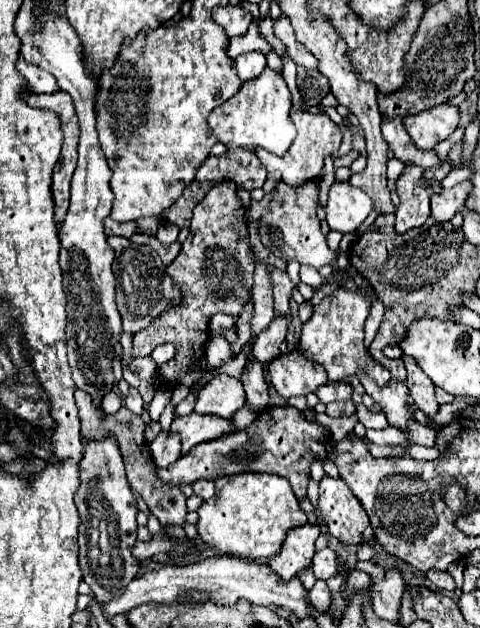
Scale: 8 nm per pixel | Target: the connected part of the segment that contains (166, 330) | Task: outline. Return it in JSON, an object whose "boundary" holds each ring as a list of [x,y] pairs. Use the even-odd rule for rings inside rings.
{"boundary":[[[217,182],[207,192],[207,196],[193,210],[191,232],[189,232],[187,240],[183,242],[179,256],[167,266],[167,274],[173,278],[173,282],[183,286],[183,304],[179,308],[171,308],[169,312],[163,312],[149,328],[145,328],[137,336],[133,336],[133,340],[143,340],[143,342],[145,340],[151,340],[151,342],[169,342],[171,340],[173,342],[173,346],[177,348],[175,360],[159,366],[159,376],[165,384],[177,386],[181,382],[183,374],[189,370],[189,362],[193,362],[193,360],[185,360],[183,350],[203,350],[203,342],[205,342],[205,338],[209,338],[209,320],[217,312],[227,312],[227,314],[237,316],[237,312],[241,310],[241,304],[245,306],[245,302],[249,300],[249,294],[251,294],[251,288],[253,288],[255,256],[253,256],[253,250],[249,248],[249,242],[247,242],[249,232],[247,232],[243,214],[245,214],[245,210],[243,210],[243,204],[237,196],[235,182]]]}

